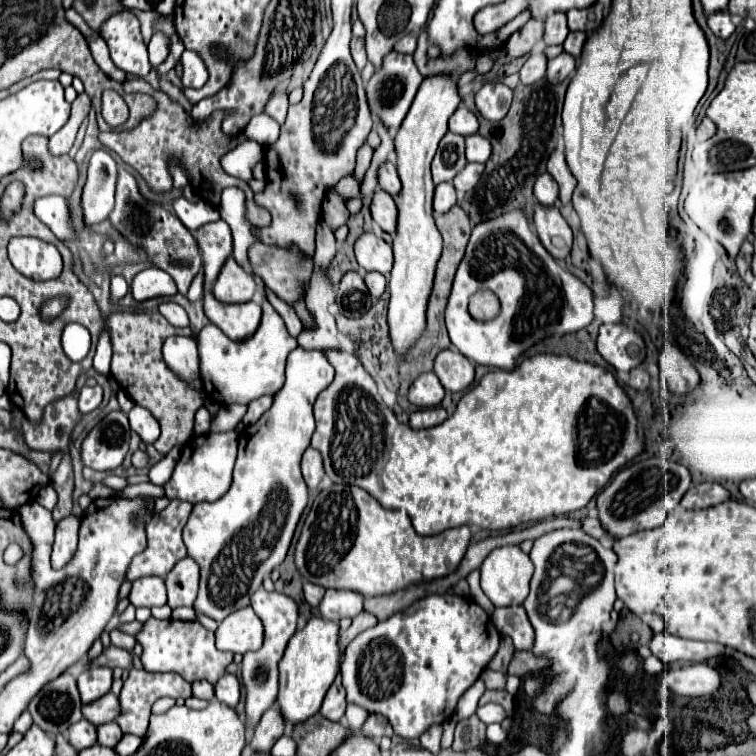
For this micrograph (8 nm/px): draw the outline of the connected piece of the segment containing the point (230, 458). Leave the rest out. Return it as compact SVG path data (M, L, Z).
M208 433L196 437L190 445L184 445L182 457L172 473L172 479L164 485L168 499L182 499L190 503L216 501L232 483L232 469L236 461L236 433Z

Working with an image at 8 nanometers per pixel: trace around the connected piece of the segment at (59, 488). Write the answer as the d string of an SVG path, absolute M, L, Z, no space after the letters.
M68 457L62 459L60 467L53 473L51 484L58 494L58 503L52 511L52 517L64 519L66 515L72 513L72 487L74 487L74 475L72 475L72 465Z

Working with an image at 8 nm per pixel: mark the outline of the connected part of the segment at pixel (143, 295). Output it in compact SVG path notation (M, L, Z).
M150 267L150 269L140 271L134 277L134 281L130 283L130 291L132 291L134 301L140 303L146 299L154 299L154 297L176 295L176 283L168 273L156 269L156 267Z

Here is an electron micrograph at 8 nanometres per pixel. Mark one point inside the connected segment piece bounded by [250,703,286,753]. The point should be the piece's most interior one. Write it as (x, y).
(271, 726)

